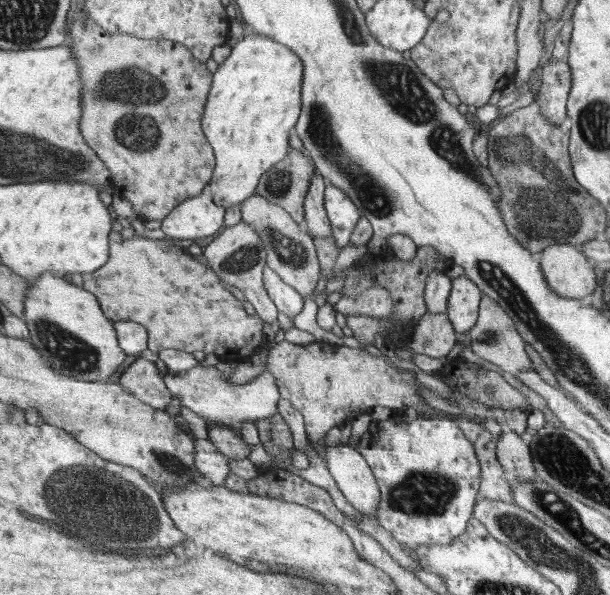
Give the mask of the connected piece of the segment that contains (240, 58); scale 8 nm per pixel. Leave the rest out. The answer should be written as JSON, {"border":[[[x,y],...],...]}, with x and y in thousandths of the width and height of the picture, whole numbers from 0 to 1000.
{"border":[[[415,55],[392,66],[379,81],[377,92],[357,111],[338,173],[331,215],[354,257],[354,282],[344,309],[328,329],[293,343],[264,378],[266,388],[280,402],[308,410],[315,403],[352,395],[369,380],[372,350],[418,328],[434,294],[451,276],[464,271],[475,255],[477,217],[493,193],[493,150],[497,150],[498,106],[489,89],[472,76],[443,62]]]}

